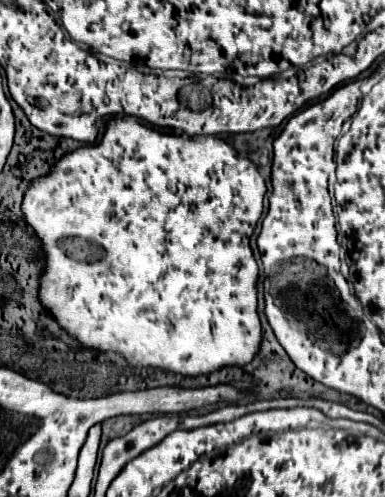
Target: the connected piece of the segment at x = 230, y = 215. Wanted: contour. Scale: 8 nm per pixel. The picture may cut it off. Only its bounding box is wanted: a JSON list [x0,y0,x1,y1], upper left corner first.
[22,118,266,376]

